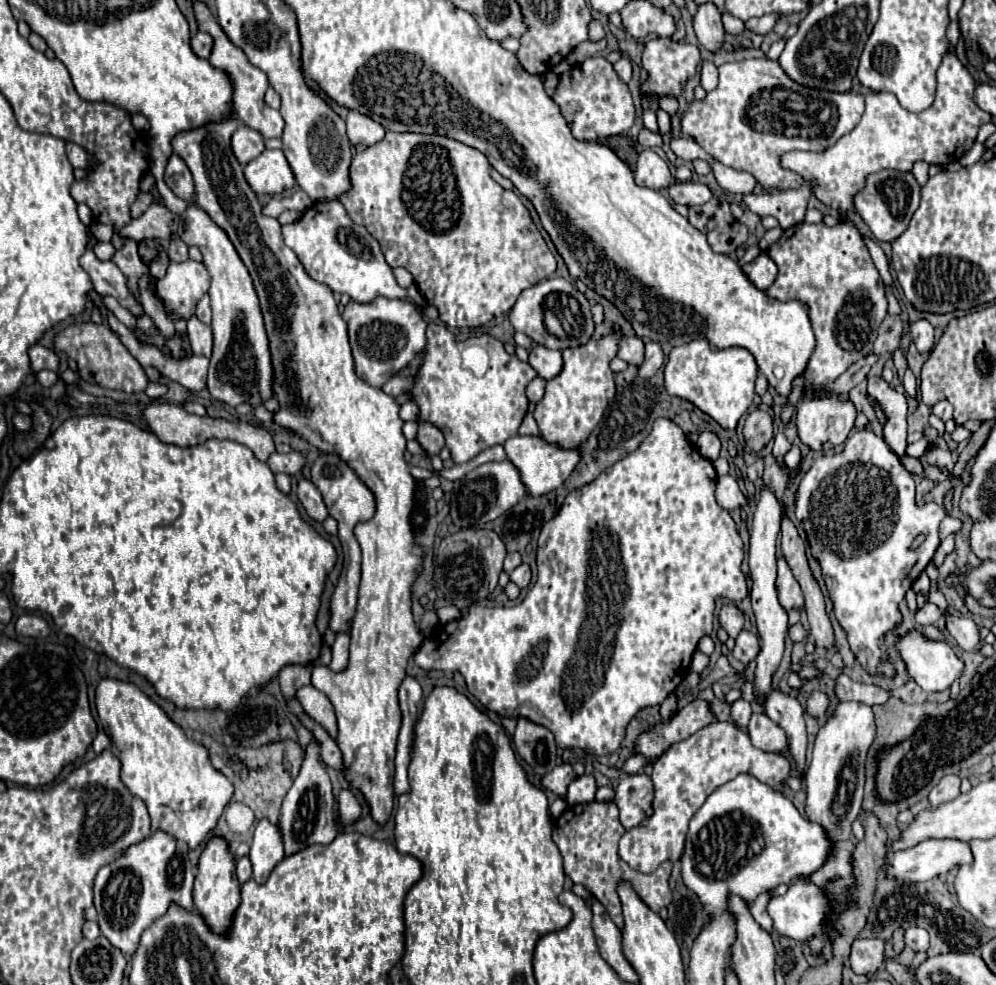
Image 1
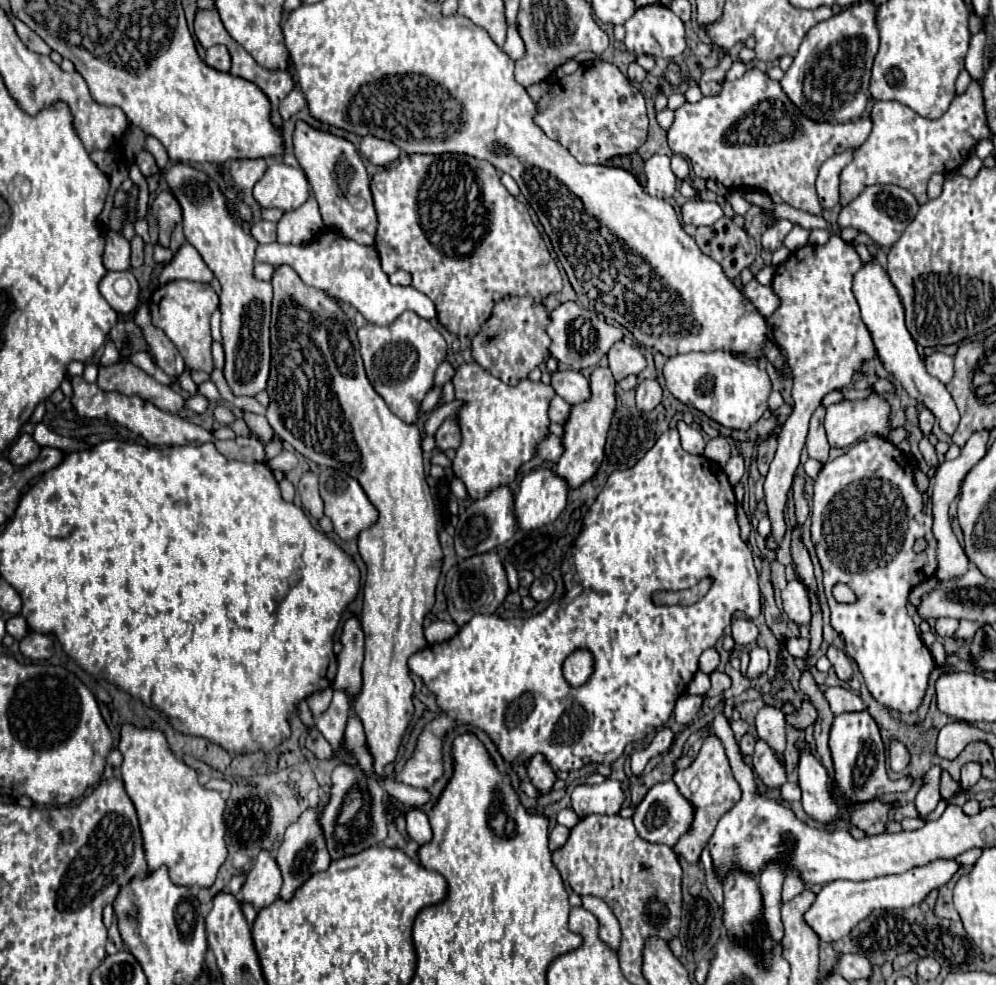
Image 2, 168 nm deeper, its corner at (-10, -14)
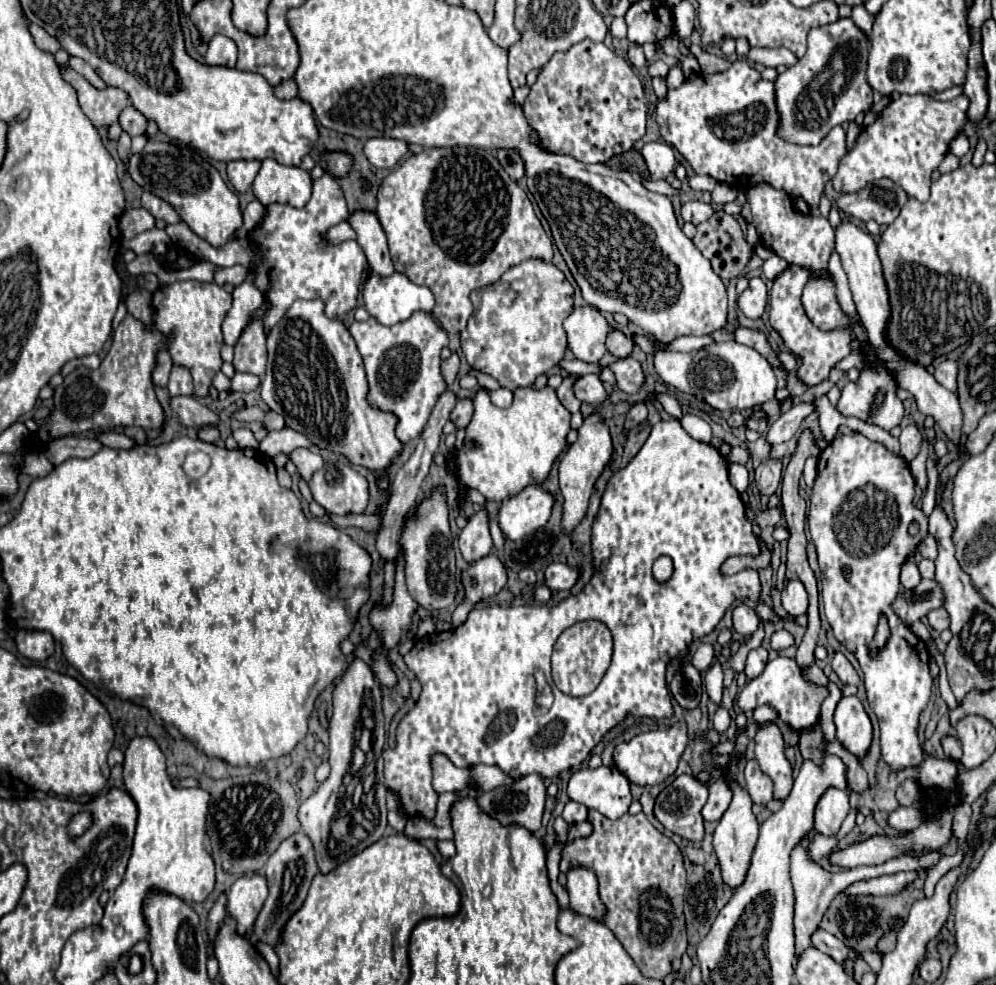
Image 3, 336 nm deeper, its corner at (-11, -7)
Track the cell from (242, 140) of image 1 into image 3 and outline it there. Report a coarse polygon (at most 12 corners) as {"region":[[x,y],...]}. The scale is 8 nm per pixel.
{"region":[[258,160],[228,162],[228,180],[236,192],[252,186]]}

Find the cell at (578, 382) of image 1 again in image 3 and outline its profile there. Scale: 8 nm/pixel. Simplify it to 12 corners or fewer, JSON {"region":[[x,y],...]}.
{"region":[[598,412],[560,460],[562,528],[586,514],[594,482],[612,456]]}

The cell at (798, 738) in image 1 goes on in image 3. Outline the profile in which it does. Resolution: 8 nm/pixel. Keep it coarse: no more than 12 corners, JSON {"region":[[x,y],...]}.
{"region":[[828,788],[816,804],[814,830],[834,834],[846,818],[848,792]]}

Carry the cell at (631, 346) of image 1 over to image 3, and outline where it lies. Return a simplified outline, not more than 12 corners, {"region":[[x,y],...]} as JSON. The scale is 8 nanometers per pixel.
{"region":[[614,330],[606,348],[616,358],[628,358],[634,342],[620,330]]}

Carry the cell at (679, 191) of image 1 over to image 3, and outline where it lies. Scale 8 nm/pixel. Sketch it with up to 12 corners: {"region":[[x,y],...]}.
{"region":[[682,204],[682,218],[698,226],[714,214],[710,204]]}

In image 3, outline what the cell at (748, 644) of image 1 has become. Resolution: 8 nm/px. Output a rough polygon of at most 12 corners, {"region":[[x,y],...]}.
{"region":[[762,646],[750,650],[746,676],[760,676],[768,662],[768,652]]}

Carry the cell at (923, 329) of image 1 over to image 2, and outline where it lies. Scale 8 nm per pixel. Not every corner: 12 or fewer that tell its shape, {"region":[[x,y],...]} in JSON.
{"region":[[945,353],[927,357],[929,375],[941,383],[953,379],[953,359]]}

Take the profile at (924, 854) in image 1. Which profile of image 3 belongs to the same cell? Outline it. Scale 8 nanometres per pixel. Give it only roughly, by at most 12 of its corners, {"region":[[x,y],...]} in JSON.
{"region":[[896,872],[850,884],[848,896],[896,896],[918,872]]}

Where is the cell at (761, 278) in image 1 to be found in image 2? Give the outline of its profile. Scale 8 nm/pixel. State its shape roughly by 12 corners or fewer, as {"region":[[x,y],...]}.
{"region":[[755,279],[743,287],[743,295],[765,319],[779,307],[773,289]]}

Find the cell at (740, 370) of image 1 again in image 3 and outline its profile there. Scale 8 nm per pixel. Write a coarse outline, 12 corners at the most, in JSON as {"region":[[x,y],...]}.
{"region":[[716,342],[656,352],[658,376],[716,410],[774,398],[770,362]]}

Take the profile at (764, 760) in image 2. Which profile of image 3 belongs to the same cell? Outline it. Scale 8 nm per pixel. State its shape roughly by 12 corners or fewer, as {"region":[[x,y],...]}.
{"region":[[746,762],[746,790],[756,804],[774,796],[774,782],[758,766]]}

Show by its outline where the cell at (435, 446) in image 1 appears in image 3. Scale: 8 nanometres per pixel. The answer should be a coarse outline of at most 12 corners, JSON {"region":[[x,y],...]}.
{"region":[[462,398],[450,412],[456,428],[466,428],[472,412],[472,400]]}

